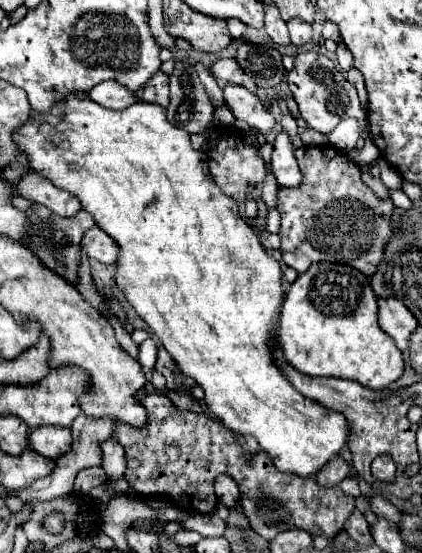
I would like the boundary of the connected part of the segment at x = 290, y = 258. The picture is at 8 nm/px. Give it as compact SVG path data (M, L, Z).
M300 147L296 151L304 181L296 189L278 189L278 211L282 215L282 259L288 267L304 273L312 263L348 263L372 277L384 259L384 249L394 237L392 199L378 199L360 179L360 167L336 147Z

